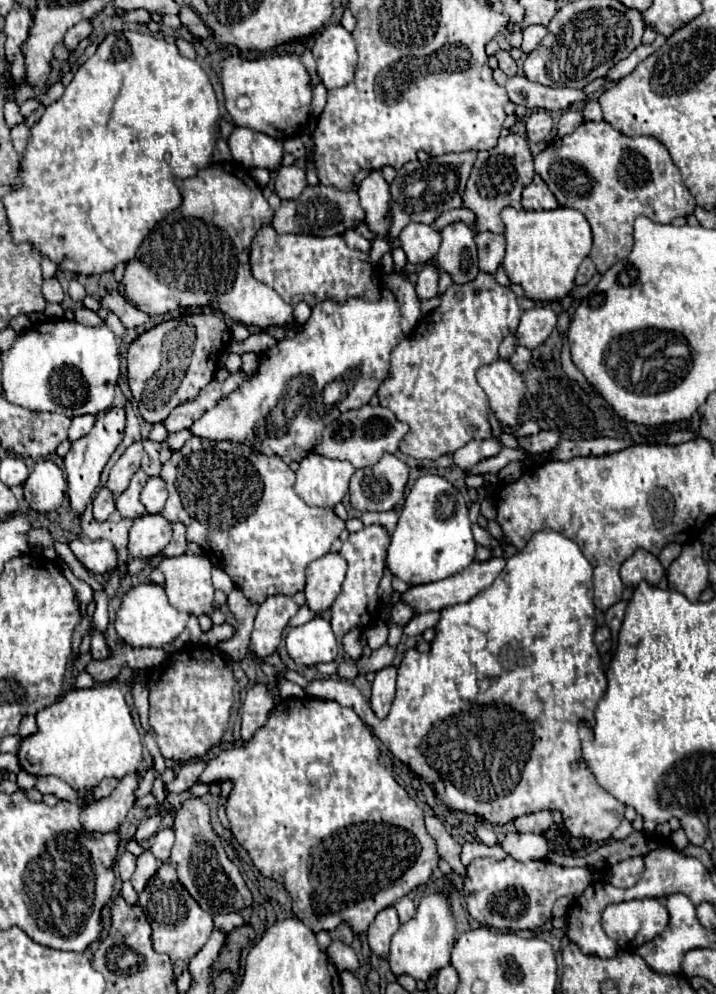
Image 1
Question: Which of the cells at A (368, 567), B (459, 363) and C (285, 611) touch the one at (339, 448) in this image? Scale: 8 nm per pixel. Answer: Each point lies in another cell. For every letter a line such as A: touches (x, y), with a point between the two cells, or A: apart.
A: apart
B: touches (399, 420)
C: apart

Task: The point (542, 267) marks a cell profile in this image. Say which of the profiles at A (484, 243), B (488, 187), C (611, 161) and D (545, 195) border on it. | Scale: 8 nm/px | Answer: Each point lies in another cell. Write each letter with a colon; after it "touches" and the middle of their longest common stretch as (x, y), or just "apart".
A: touches (504, 249)
B: touches (501, 211)
C: touches (586, 219)
D: touches (540, 209)

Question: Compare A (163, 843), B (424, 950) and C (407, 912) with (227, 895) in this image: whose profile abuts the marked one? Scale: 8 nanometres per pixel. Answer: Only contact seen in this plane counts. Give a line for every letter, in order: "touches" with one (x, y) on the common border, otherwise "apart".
A: touches (172, 844)
B: apart
C: apart

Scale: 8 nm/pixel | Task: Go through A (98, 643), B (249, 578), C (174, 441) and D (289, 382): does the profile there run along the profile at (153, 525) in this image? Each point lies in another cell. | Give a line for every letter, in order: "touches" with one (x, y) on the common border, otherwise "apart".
A: apart
B: touches (165, 517)
C: apart
D: apart

